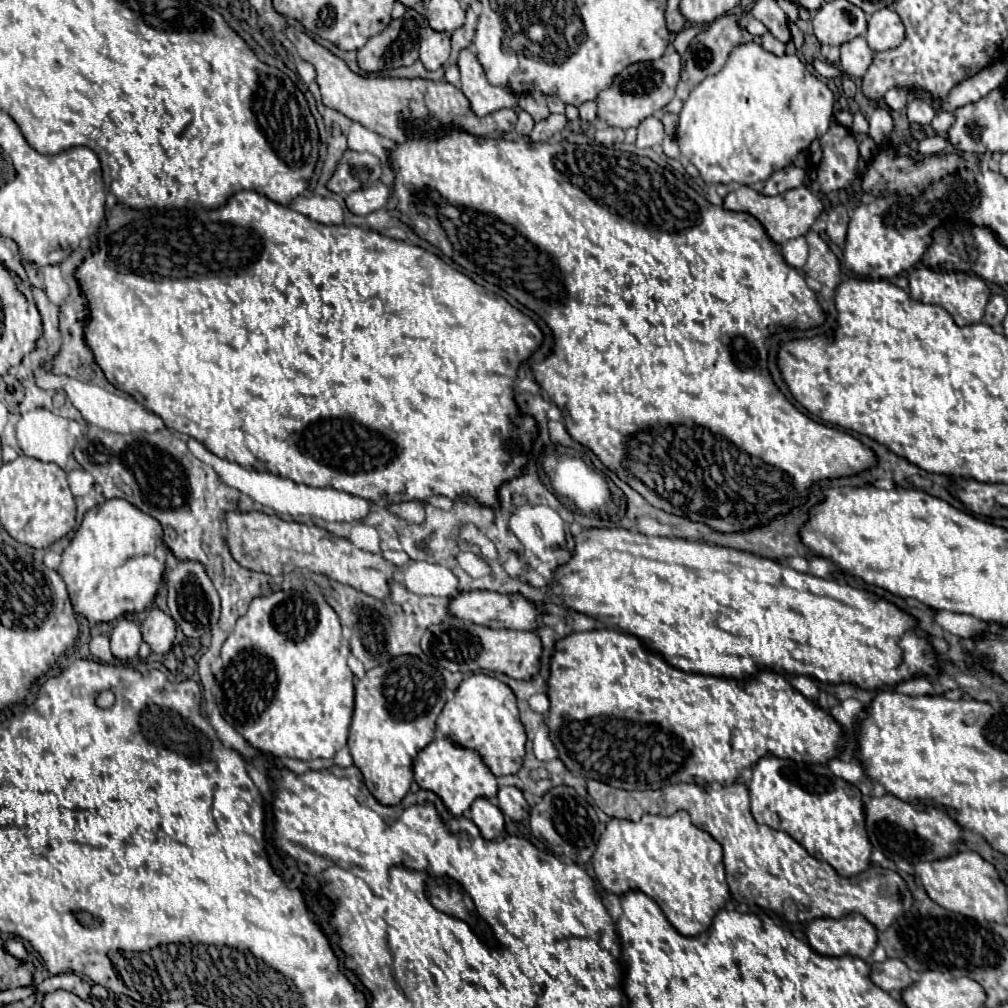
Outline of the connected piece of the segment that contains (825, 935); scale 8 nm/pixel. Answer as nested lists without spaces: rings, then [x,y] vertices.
[[[848,914],[840,920],[816,918],[806,930],[810,946],[824,956],[858,956],[868,960],[876,948],[878,930],[862,916]]]

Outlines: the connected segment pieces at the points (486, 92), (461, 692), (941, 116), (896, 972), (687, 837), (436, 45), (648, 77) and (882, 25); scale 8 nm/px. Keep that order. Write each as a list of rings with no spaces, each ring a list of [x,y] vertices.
[[[460,50],[458,68],[460,68],[460,90],[468,98],[470,110],[476,116],[486,116],[500,108],[518,108],[518,95],[516,98],[516,94],[508,87],[492,86],[486,80],[484,70],[474,52]]]
[[[488,674],[468,676],[458,686],[454,698],[446,702],[442,714],[438,716],[436,728],[440,734],[450,736],[458,746],[478,750],[494,776],[518,774],[518,770],[522,768],[526,730],[520,722],[516,696],[510,686],[506,686],[494,676]]]
[[[938,112],[936,118],[932,120],[932,128],[938,132],[938,134],[946,134],[948,128],[952,126],[954,122],[954,116],[950,112]]]
[[[886,958],[884,962],[872,962],[870,964],[872,982],[882,988],[884,992],[902,992],[906,986],[910,986],[910,970],[902,960]]]
[[[678,810],[672,816],[644,814],[638,822],[612,818],[598,840],[598,848],[592,856],[592,866],[604,890],[620,896],[632,888],[638,888],[640,892],[650,896],[662,908],[668,922],[682,936],[698,936],[706,932],[708,926],[712,924],[714,914],[720,908],[724,908],[726,900],[730,898],[730,890],[724,876],[724,864],[722,864],[722,846],[708,832],[694,826],[686,810]]]
[[[432,32],[422,40],[418,52],[426,70],[438,70],[450,56],[450,36],[446,32]]]
[[[676,50],[666,52],[658,60],[650,62],[636,62],[626,66],[614,80],[612,84],[602,90],[596,98],[598,104],[598,118],[614,128],[630,128],[638,126],[644,118],[654,116],[654,112],[660,112],[672,98],[676,84],[680,80],[680,56]]]
[[[882,8],[870,16],[866,40],[872,50],[882,52],[882,50],[896,48],[900,46],[902,38],[904,38],[904,26],[894,10]]]

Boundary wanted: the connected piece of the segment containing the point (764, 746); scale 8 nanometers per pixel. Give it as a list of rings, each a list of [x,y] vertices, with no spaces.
[[[600,628],[600,630],[590,630],[590,632],[574,632],[562,640],[556,642],[556,650],[552,656],[552,666],[550,666],[550,682],[548,682],[548,696],[550,696],[550,712],[546,716],[546,724],[550,728],[550,738],[558,748],[558,754],[562,758],[562,762],[566,764],[568,770],[576,770],[578,774],[598,780],[598,782],[606,782],[614,788],[622,788],[622,790],[658,790],[664,786],[674,786],[680,782],[688,782],[688,784],[698,784],[698,786],[706,786],[712,782],[730,786],[736,782],[738,778],[738,766],[740,766],[740,774],[744,768],[752,768],[760,758],[764,758],[768,752],[770,756],[778,756],[778,758],[790,758],[796,762],[806,762],[806,764],[828,764],[832,758],[838,758],[842,748],[848,744],[848,738],[844,736],[840,724],[832,718],[832,714],[820,706],[816,706],[814,702],[810,702],[806,696],[802,696],[798,690],[792,688],[790,680],[786,680],[782,674],[774,674],[774,672],[758,672],[754,678],[748,680],[748,684],[742,680],[734,680],[734,678],[716,678],[716,676],[706,676],[706,674],[692,674],[692,672],[684,672],[678,670],[674,666],[670,666],[660,654],[652,652],[648,648],[644,648],[642,640],[638,636],[614,630],[614,628]]]

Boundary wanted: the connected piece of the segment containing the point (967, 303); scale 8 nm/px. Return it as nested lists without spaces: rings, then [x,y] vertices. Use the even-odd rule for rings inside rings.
[[[918,266],[908,274],[908,280],[910,280],[910,296],[914,300],[924,302],[924,304],[938,304],[938,306],[946,308],[958,326],[976,324],[982,320],[986,302],[990,298],[990,290],[982,278],[978,278],[974,274],[966,274],[966,272],[934,271],[926,266]]]

